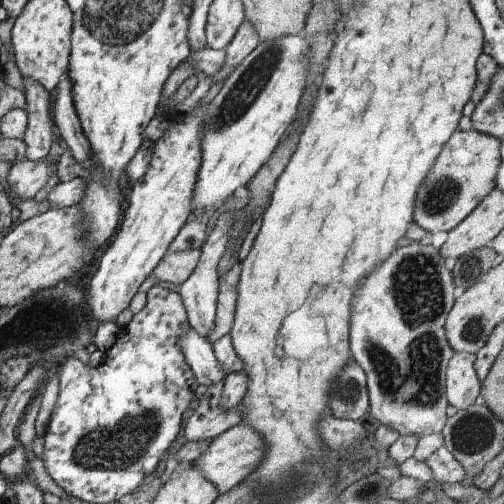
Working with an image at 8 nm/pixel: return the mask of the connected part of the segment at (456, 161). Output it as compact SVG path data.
M456 130L436 158L432 172L420 186L416 196L414 222L433 235L445 231L449 233L461 224L480 202L496 187L496 176L501 162L500 140L476 130Z

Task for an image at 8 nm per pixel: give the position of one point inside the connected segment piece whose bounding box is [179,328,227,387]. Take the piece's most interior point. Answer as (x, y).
(199, 353)

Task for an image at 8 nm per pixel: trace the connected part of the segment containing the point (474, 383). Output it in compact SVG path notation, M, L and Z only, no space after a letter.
M455 353L446 372L447 402L457 409L476 405L481 396L481 382L474 370L475 354Z

